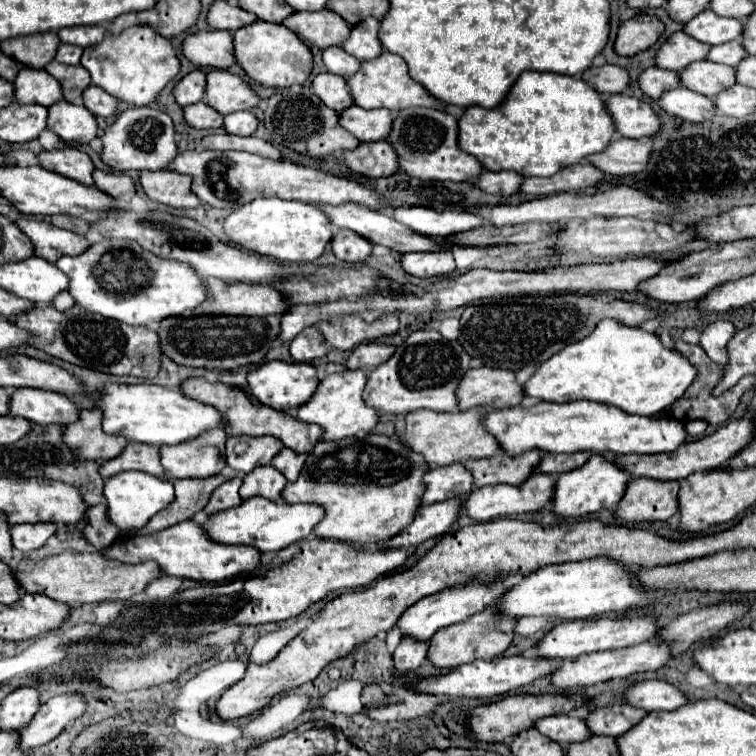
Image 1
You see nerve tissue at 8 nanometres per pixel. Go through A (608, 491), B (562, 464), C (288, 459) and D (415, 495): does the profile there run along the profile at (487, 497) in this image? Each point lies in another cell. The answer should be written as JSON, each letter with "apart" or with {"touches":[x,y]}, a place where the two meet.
{"A":{"touches":[554,490]},"B":{"touches":[545,473]},"C":"apart","D":"apart"}

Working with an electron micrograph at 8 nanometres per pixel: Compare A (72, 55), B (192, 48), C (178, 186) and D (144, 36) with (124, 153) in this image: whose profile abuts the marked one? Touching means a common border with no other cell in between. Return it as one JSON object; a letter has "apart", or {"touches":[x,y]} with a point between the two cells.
{"A":"apart","B":"apart","C":{"touches":[152,170]},"D":{"touches":[142,106]}}

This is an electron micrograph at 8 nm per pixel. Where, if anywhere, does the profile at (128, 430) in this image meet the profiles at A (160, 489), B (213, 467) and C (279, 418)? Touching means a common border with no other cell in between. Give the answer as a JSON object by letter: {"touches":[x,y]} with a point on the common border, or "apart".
{"A":"apart","B":{"touches":[192,438]},"C":{"touches":[207,404]}}

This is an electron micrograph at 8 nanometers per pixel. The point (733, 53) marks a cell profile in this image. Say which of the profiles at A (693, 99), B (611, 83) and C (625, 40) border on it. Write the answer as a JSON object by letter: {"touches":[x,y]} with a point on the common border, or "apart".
{"A":"apart","B":"apart","C":"apart"}

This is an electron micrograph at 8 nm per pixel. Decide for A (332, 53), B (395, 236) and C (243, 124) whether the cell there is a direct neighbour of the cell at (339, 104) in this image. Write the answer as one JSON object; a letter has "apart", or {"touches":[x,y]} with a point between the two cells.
{"A":{"touches":[337,74]},"B":"apart","C":"apart"}

